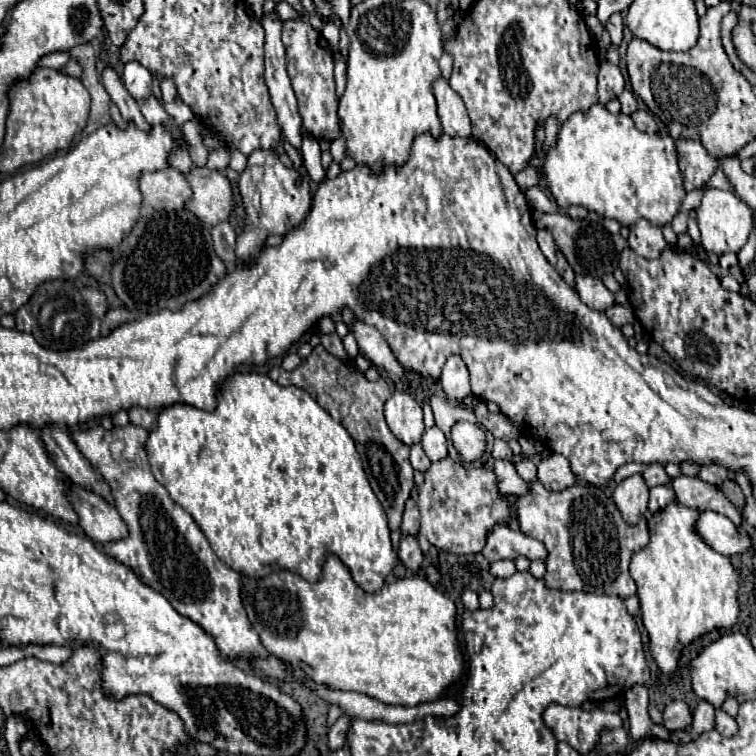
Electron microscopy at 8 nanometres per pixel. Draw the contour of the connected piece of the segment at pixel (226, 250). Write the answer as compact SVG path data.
M221 222L217 224L213 230L213 244L215 244L215 252L219 254L219 258L223 258L223 262L227 266L235 264L235 238L237 238L237 230L229 224L229 222Z

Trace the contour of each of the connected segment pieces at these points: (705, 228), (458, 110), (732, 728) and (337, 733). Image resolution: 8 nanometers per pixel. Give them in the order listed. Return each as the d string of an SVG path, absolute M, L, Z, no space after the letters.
M709 188L703 194L701 206L697 208L697 220L701 230L701 246L707 252L715 252L715 254L739 252L739 248L747 242L753 226L749 206L741 198L737 198L731 190L717 190L717 188Z
M441 76L433 82L433 96L437 100L437 114L443 132L449 136L471 136L471 122L461 96Z
M721 708L715 712L715 728L723 736L735 736L737 734L737 722L729 714L725 714Z
M341 716L331 728L329 728L329 738L327 744L331 750L339 750L345 746L345 736L347 736L347 726L351 724L351 718Z

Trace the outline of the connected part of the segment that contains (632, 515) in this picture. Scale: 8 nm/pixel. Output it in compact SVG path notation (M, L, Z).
M639 474L625 478L617 488L613 490L613 502L619 508L623 520L627 524L637 524L645 512L647 512L647 498L649 498L649 488L643 482Z

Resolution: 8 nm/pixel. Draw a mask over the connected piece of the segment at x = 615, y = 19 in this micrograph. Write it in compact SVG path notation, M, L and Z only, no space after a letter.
M621 12L613 14L613 16L609 18L609 22L607 22L605 28L607 28L607 32L611 34L611 42L613 42L615 46L619 46L621 40L623 40L623 14L621 14Z

